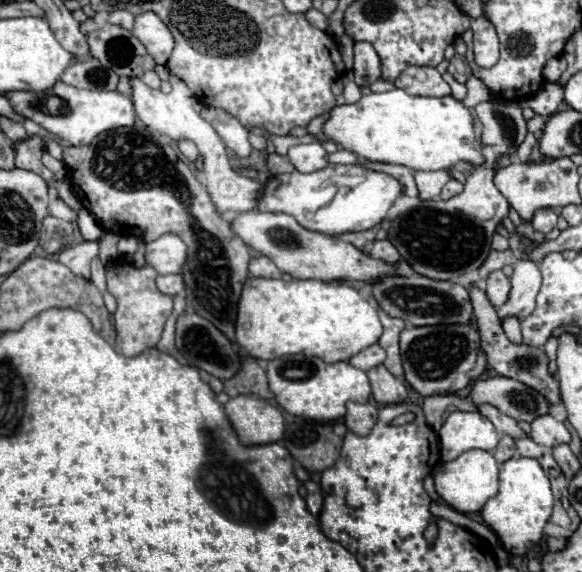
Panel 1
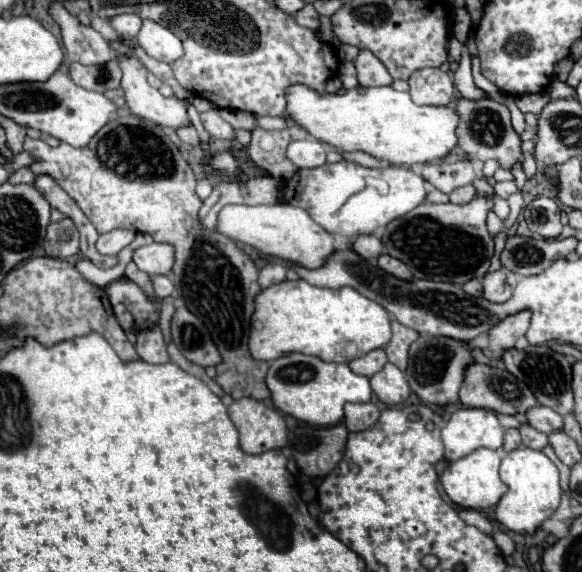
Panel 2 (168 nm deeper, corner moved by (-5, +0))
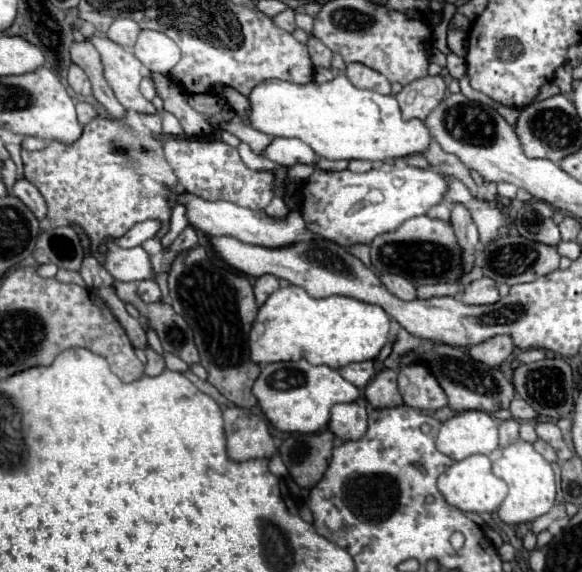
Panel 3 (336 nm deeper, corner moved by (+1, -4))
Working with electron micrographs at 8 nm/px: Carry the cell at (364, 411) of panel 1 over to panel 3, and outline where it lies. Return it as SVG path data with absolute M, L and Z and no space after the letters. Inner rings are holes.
M357 402L331 408L331 432L341 440L359 440L367 432L367 410Z

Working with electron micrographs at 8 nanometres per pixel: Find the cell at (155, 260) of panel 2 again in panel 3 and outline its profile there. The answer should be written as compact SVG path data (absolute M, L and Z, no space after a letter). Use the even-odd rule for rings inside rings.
M109 242L105 268L119 282L141 282L147 278L155 278L151 256L141 246L127 250Z

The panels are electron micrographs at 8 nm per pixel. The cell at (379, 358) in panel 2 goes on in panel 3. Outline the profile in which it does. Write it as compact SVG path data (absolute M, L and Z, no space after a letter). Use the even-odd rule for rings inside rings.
M365 360L365 362L347 364L347 366L343 366L339 372L341 372L341 376L343 376L347 382L355 384L357 388L363 388L363 386L371 380L371 376L373 376L373 372L375 372L375 366L373 366L373 360Z

